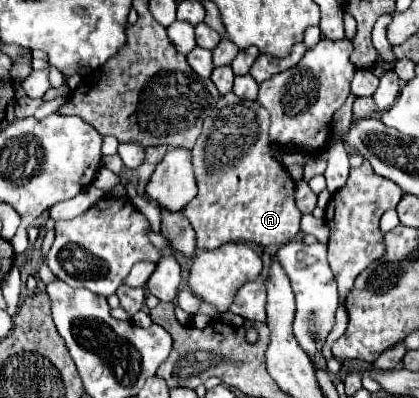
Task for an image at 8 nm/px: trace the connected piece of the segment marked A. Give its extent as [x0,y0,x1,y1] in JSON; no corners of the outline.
[183,93,301,249]

